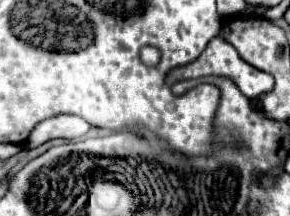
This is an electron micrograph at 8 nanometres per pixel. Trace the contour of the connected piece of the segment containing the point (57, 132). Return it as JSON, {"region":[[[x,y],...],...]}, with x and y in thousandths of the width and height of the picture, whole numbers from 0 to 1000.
{"region":[[[200,532],[179,551],[159,551],[152,569],[138,569],[124,588],[124,606],[110,606],[110,625],[97,634],[90,681],[131,681],[172,644],[262,644],[297,625],[317,597],[310,569],[297,569],[283,542],[269,532]]]}

